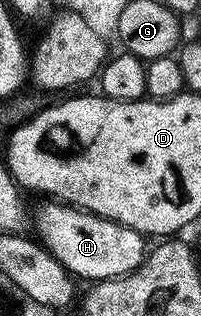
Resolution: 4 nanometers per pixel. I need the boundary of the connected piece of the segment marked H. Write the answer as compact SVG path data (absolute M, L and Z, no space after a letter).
M41 202L32 213L32 223L37 224L36 235L47 251L64 266L69 275L78 281L104 282L120 280L139 271L147 257L146 237L113 220L105 220L91 212L60 202Z

